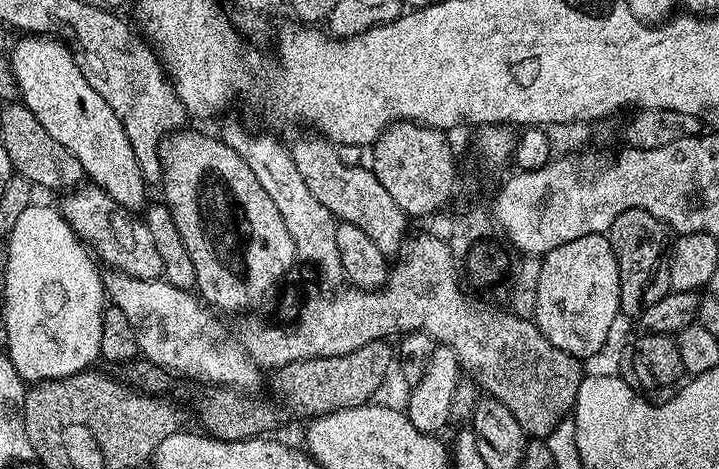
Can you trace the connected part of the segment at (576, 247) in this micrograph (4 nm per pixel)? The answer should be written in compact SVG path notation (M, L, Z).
M595 232L594 234L586 234L582 238L574 238L574 242L566 242L562 246L558 246L554 250L550 250L542 258L542 274L538 277L538 306L536 307L536 315L534 323L540 328L540 333L547 338L554 346L558 346L558 350L569 352L570 355L577 358L587 358L598 354L598 350L602 350L602 342L606 342L606 334L610 334L610 326L614 322L616 316L621 315L620 311L620 275L618 274L618 262L616 255L612 249L612 243L608 241L607 235Z

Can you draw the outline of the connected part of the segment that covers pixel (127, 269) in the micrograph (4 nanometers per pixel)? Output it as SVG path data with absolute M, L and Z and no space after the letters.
M81 186L69 191L65 196L68 196L64 200L64 208L62 207L65 222L72 226L81 241L91 245L94 252L96 247L95 255L101 261L104 259L109 264L109 269L124 272L134 279L159 280L163 277L162 257L158 254L158 249L154 246L154 237L150 235L143 219L113 218L112 204L108 204L108 196L95 186Z

